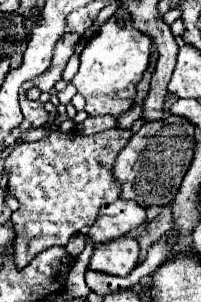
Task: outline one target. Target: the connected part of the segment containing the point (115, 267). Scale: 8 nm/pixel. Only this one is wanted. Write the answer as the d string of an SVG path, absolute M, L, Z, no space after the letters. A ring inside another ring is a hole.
M117 237L107 243L99 243L93 249L89 269L101 271L107 275L125 277L137 265L139 257L139 243L133 237Z

